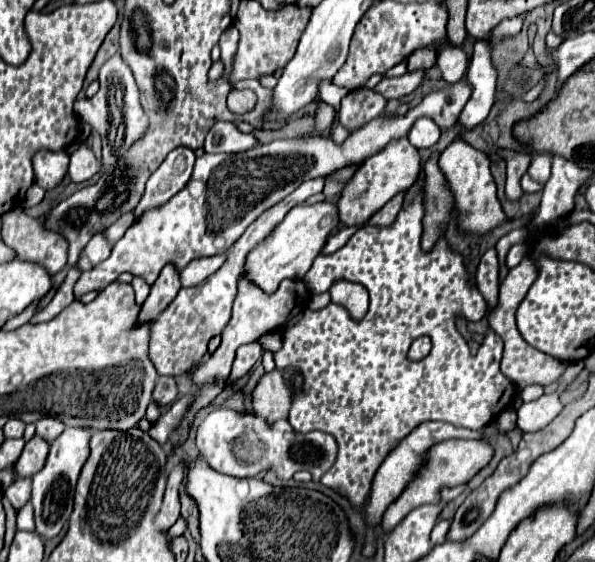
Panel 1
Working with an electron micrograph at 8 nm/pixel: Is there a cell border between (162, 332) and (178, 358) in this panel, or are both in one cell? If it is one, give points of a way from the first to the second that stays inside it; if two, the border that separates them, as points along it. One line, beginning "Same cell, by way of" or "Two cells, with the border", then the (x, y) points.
Same cell, by way of (172, 358)

